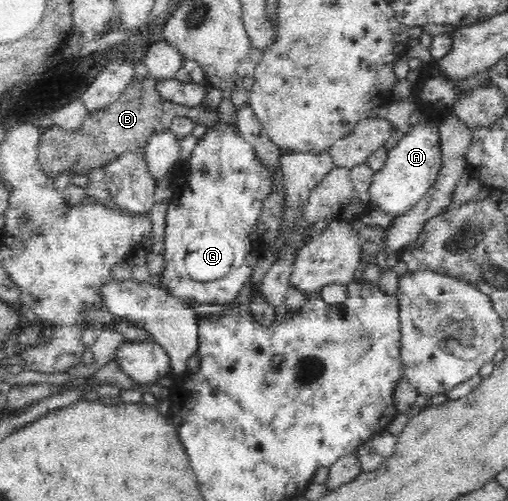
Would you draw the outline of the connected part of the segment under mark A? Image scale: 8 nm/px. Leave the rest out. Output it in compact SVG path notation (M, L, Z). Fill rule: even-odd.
M421 120L392 147L384 166L378 169L367 188L370 206L378 206L395 217L406 214L433 186L442 170L439 123Z

